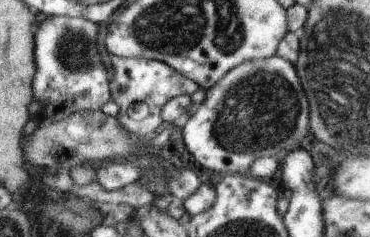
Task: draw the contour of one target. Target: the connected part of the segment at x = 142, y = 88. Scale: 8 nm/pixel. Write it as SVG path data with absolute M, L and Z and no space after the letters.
M109 55L113 67L112 81L117 83L117 89L112 98L119 105L119 125L139 139L146 141L155 136L164 125L161 119L161 107L169 99L180 95L193 95L202 87L192 79L187 79L166 63L152 59L133 59Z

